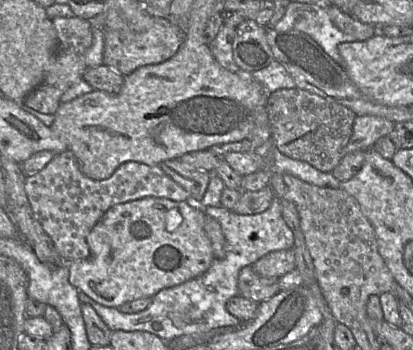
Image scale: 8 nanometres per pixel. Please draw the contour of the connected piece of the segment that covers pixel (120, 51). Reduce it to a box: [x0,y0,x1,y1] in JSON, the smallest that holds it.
[103,17,185,76]

